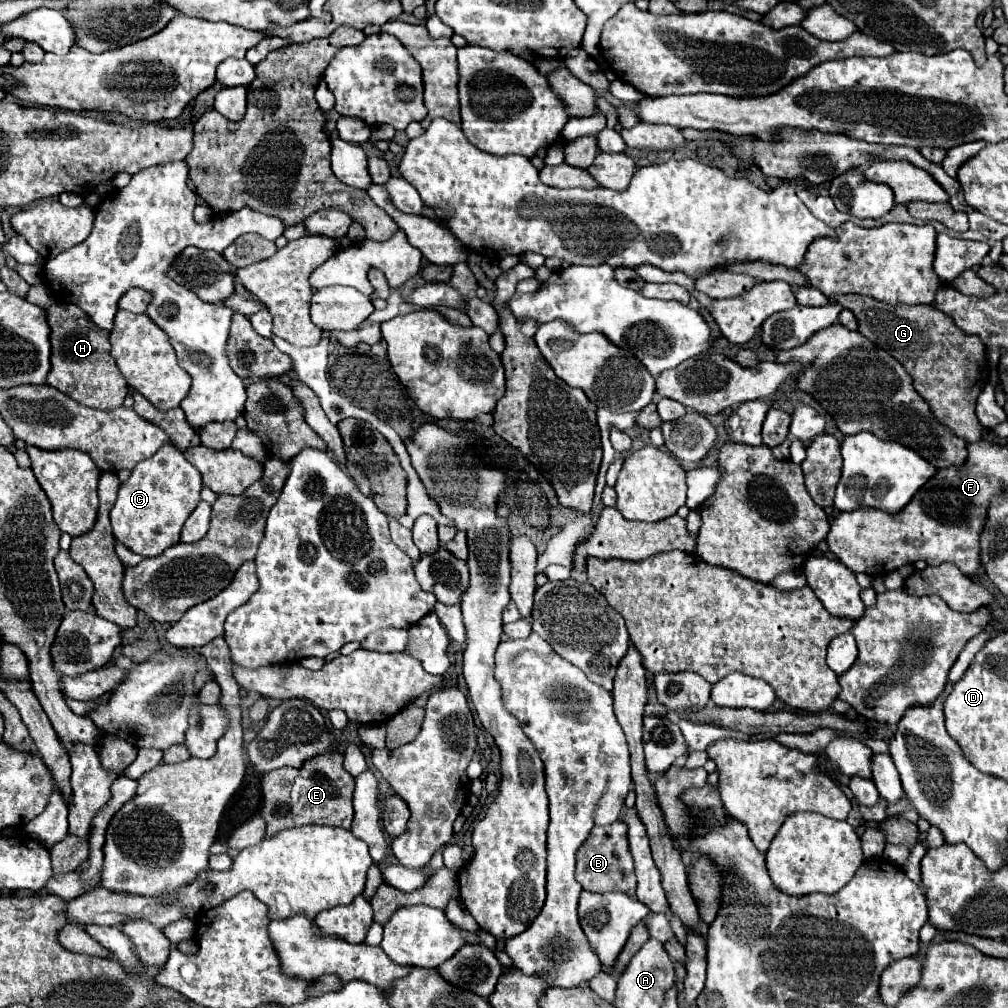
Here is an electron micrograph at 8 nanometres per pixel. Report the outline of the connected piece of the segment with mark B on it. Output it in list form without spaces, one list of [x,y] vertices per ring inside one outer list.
[[[617,820],[609,826],[597,826],[577,850],[577,882],[589,892],[635,894],[635,868],[627,842],[627,826]]]

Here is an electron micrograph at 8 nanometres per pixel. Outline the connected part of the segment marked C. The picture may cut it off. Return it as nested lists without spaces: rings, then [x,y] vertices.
[[[163,444],[151,458],[139,462],[129,480],[119,488],[117,502],[111,510],[115,538],[141,556],[159,556],[179,542],[181,528],[199,504],[201,474],[195,470],[175,444]]]

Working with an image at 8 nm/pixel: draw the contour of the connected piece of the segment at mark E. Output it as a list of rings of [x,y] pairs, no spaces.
[[[325,752],[323,756],[311,758],[303,768],[277,768],[263,776],[263,810],[261,816],[267,822],[267,836],[273,836],[281,830],[305,826],[305,824],[323,824],[323,826],[341,826],[351,828],[353,822],[353,776],[343,768],[341,752]]]

